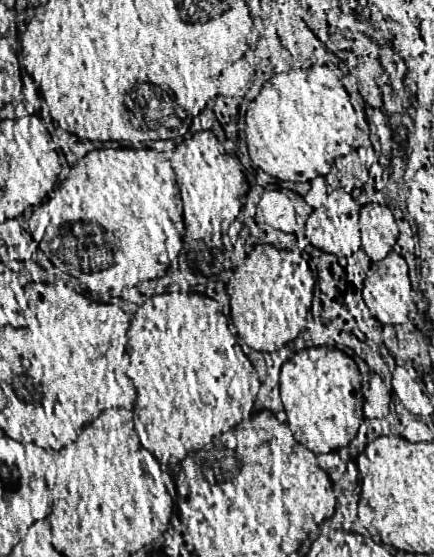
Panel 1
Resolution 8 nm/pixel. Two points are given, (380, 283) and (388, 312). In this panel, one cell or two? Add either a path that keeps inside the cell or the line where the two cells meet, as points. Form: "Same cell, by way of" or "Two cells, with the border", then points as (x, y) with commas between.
Same cell, by way of (389, 298)

